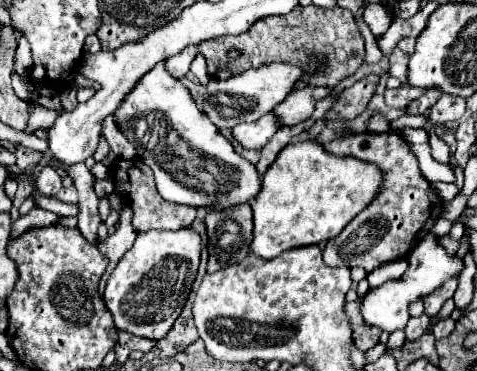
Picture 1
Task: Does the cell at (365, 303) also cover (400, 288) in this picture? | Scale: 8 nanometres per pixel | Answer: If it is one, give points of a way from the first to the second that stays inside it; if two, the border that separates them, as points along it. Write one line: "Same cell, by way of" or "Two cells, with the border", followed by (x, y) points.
Same cell, by way of (382, 300)

